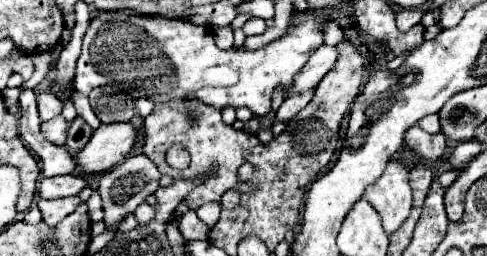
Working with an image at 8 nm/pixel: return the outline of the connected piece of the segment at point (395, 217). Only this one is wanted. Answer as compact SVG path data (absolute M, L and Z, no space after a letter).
M392 160L376 184L366 188L366 200L382 218L386 234L396 232L412 210L412 190L408 184L408 168Z

